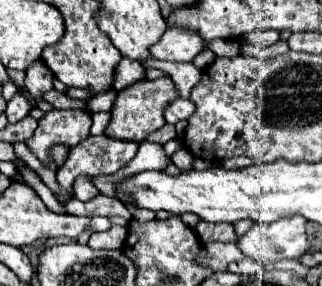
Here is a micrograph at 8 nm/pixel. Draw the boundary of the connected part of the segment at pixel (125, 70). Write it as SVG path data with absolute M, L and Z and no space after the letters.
M122 58L118 64L120 64L120 66L116 68L116 74L114 74L114 90L116 90L116 92L120 92L120 90L124 90L126 86L142 80L144 74L146 74L146 72L144 72L144 66L138 64L138 62L134 62L134 60Z

